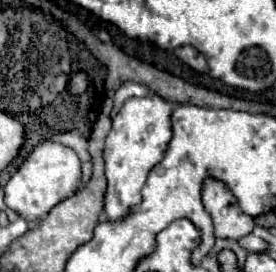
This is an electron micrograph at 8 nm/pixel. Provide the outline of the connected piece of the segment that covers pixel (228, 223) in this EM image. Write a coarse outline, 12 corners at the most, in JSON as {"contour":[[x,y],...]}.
{"contour":[[203,181],[201,195],[215,237],[241,239],[253,217],[223,181]]}

